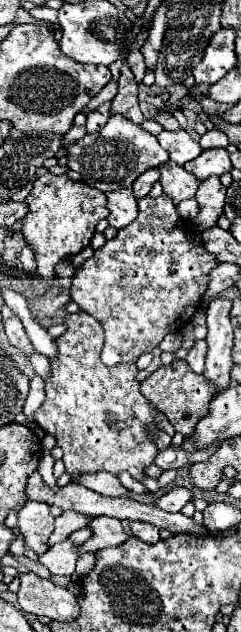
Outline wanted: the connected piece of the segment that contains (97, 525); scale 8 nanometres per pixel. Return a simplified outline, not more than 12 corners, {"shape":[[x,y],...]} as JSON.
{"shape":[[94,517],[94,535],[80,545],[78,555],[118,547],[130,539],[122,523]]}

